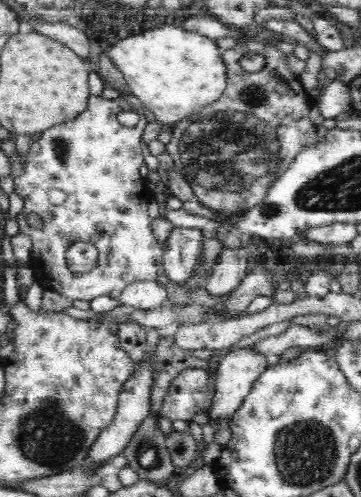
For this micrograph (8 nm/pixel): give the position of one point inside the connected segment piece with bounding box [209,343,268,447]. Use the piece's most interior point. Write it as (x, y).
(236, 372)

